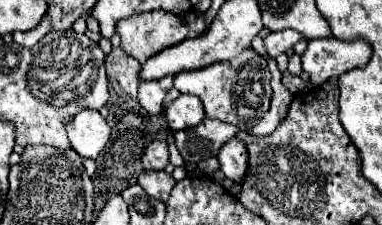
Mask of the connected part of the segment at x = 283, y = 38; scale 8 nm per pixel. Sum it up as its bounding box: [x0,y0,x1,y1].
[264,29,304,57]

